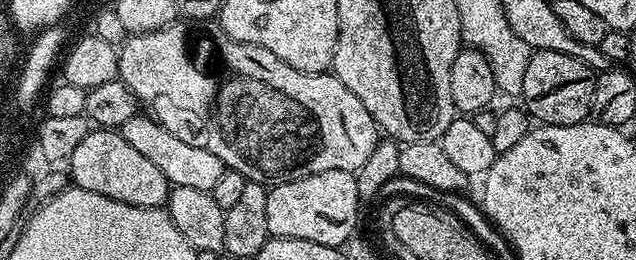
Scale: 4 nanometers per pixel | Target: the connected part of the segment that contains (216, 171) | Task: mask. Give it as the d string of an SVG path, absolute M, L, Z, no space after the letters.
M138 113L126 121L119 129L122 141L127 141L142 157L147 157L157 169L162 169L162 173L168 178L172 187L185 187L186 189L202 189L212 191L214 185L222 178L222 173L226 170L224 163L210 149L198 149L198 145L190 145L186 141L174 137L170 129L166 129L151 114Z

